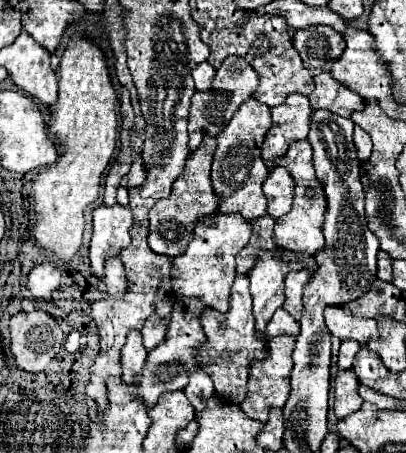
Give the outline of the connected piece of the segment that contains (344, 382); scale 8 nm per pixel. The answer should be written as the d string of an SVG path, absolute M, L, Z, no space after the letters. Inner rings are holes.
M353 369L339 371L335 377L335 415L337 419L345 419L361 407L361 397L357 393L357 377Z

